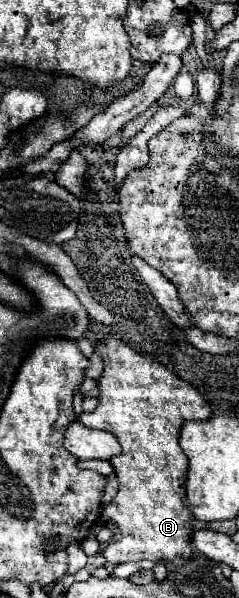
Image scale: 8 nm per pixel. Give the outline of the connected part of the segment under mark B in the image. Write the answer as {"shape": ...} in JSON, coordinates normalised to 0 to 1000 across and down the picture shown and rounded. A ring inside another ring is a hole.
{"shape":[[[444,559],[418,572],[402,572],[393,589],[435,605],[427,629],[410,632],[410,652],[418,652],[418,659],[402,662],[410,676],[385,692],[335,696],[335,706],[360,709],[368,716],[418,716],[477,726],[510,746],[510,759],[460,766],[477,793],[502,806],[494,826],[460,843],[435,843],[418,853],[427,866],[477,873],[477,880],[502,890],[502,903],[452,910],[427,920],[427,930],[469,943],[586,940],[586,936],[636,936],[636,940],[711,936],[736,946],[762,946],[770,936],[803,930],[803,916],[795,916],[803,860],[762,839],[787,769],[770,766],[770,756],[745,742],[745,719],[778,702],[862,702],[879,696],[879,679],[845,666],[845,659],[812,645],[795,645],[795,639],[736,629],[653,595],[552,582],[552,575],[519,572],[502,559]]]}

